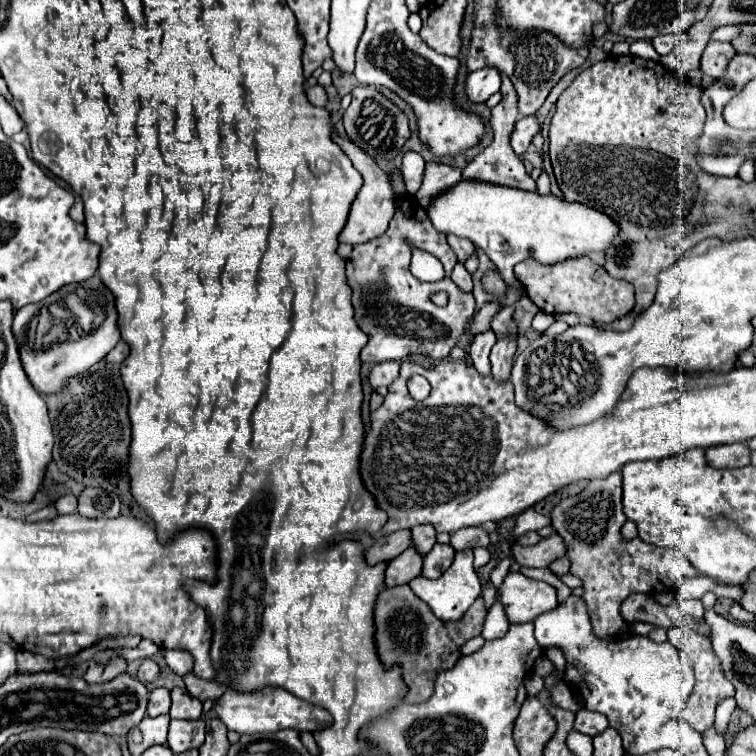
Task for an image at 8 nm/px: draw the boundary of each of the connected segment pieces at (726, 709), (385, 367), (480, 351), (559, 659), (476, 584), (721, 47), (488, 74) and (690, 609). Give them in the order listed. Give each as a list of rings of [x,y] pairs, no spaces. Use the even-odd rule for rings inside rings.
[[[727,698],[727,700],[723,700],[723,704],[717,708],[715,730],[717,730],[721,736],[725,736],[725,732],[727,732],[727,724],[729,724],[729,720],[731,720],[731,714],[733,714],[733,710],[735,710],[735,700],[733,700],[733,698]]]
[[[381,362],[375,364],[369,372],[369,382],[373,388],[389,386],[391,380],[395,380],[395,376],[399,376],[399,362]]]
[[[489,328],[481,334],[475,336],[471,348],[469,348],[469,358],[473,360],[473,366],[477,368],[479,374],[491,374],[491,366],[489,366],[489,352],[491,346],[495,344],[495,332]]]
[[[549,646],[549,648],[545,650],[545,654],[547,654],[547,658],[555,664],[557,672],[563,672],[563,670],[565,670],[567,660],[565,660],[565,656],[563,656],[563,650],[561,650],[561,648],[557,648],[557,646]]]
[[[473,550],[455,552],[455,562],[439,580],[427,580],[423,576],[417,576],[415,580],[409,582],[409,586],[421,600],[425,600],[429,604],[429,608],[433,610],[433,614],[439,620],[443,620],[443,622],[459,620],[481,594],[481,582],[479,582],[477,572],[473,570]]]
[[[709,42],[703,56],[701,56],[701,70],[705,76],[713,80],[725,80],[727,66],[731,58],[735,56],[735,50],[729,42]]]
[[[481,68],[467,76],[465,94],[467,94],[469,102],[481,104],[481,102],[487,102],[487,98],[491,94],[499,92],[499,88],[501,88],[499,72],[495,68]]]
[[[683,600],[683,602],[681,602],[681,608],[683,608],[687,614],[691,614],[693,618],[703,620],[703,604],[701,604],[701,600]]]

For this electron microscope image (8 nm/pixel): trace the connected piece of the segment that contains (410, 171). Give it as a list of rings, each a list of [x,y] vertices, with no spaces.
[[[405,152],[403,154],[401,172],[403,172],[403,180],[405,180],[405,186],[407,186],[407,192],[411,196],[417,194],[417,190],[421,188],[423,170],[425,170],[425,160],[419,154],[415,154],[415,152]]]

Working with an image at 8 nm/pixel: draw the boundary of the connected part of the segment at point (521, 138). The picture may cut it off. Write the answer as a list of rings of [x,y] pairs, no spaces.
[[[525,116],[525,118],[517,120],[517,124],[515,124],[513,132],[511,132],[511,148],[513,148],[513,152],[517,156],[521,156],[529,148],[533,136],[539,130],[541,130],[541,126],[539,126],[537,118],[533,118],[533,116]]]

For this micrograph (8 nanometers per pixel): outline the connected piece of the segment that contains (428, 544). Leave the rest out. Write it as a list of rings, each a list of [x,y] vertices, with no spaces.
[[[413,526],[411,538],[413,538],[413,548],[419,554],[427,554],[435,546],[435,530],[431,526]]]

